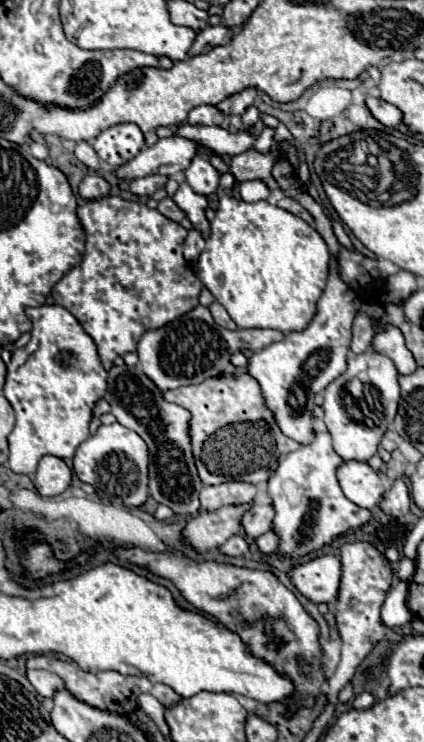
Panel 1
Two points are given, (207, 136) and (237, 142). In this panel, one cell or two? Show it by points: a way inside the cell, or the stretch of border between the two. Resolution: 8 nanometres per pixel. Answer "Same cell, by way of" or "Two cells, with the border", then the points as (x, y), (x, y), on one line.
Same cell, by way of (222, 141)

